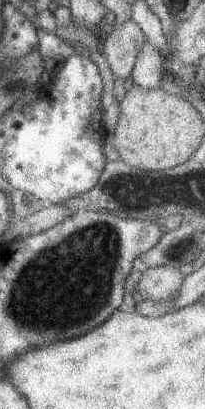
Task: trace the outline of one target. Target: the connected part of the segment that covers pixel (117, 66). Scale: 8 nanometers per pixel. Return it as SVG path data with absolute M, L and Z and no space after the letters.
M132 20L108 28L108 35L102 43L102 56L114 79L120 78L124 81L128 78L136 53L144 41L142 31Z

